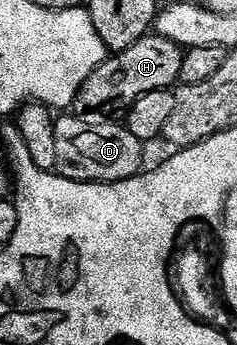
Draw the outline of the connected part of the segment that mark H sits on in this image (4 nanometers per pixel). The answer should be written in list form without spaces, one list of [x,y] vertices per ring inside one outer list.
[[[148,35],[133,47],[125,47],[125,51],[108,56],[81,83],[81,91],[77,91],[74,108],[87,115],[115,115],[115,112],[131,108],[141,95],[149,95],[149,91],[171,89],[179,81],[184,50],[174,45],[167,37]]]

